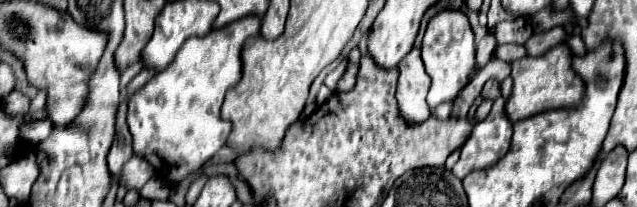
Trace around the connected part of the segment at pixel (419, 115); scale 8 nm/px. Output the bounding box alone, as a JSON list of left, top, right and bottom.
[396,48,432,122]

